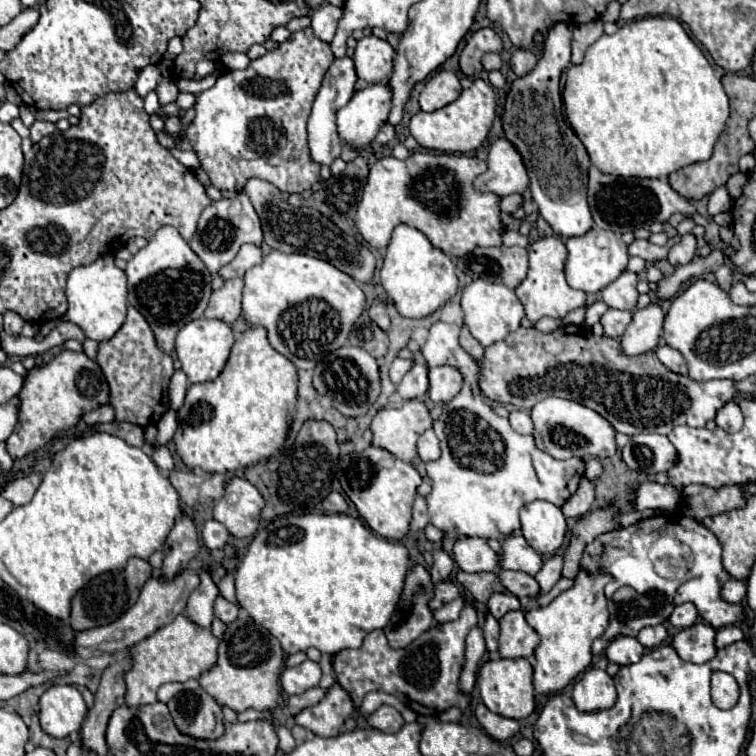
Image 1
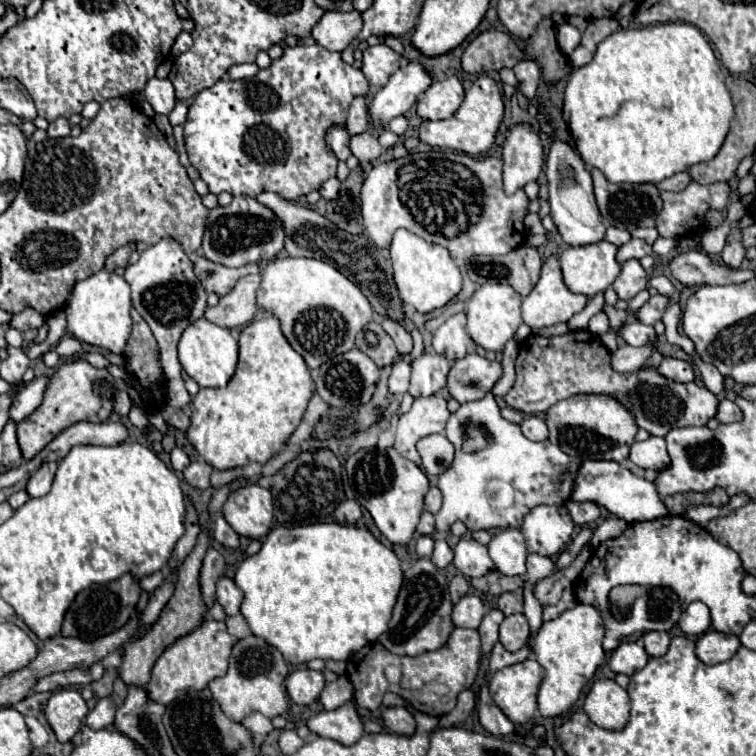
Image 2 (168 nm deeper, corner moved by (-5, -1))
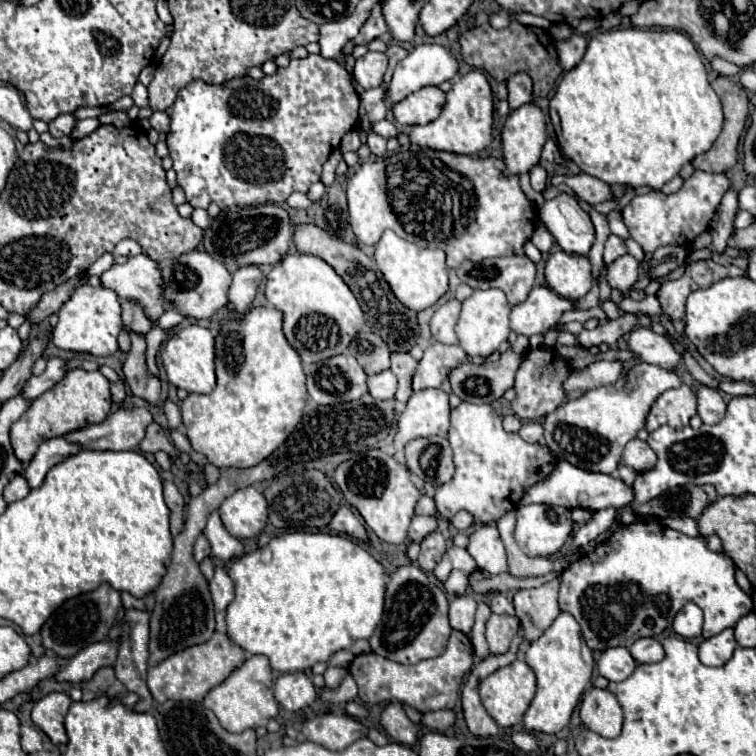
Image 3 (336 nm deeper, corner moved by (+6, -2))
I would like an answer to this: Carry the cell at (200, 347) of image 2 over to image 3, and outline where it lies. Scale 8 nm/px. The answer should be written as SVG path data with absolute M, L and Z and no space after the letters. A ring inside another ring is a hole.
M188 325L174 333L166 345L162 347L162 363L168 375L168 381L176 385L178 389L186 389L188 393L210 393L216 387L216 375L214 375L214 337L206 327L200 325Z

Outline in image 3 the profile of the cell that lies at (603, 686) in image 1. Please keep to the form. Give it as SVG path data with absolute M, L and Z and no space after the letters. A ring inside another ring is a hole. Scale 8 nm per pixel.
M592 689L580 703L582 723L602 737L618 737L622 731L622 709L608 689Z

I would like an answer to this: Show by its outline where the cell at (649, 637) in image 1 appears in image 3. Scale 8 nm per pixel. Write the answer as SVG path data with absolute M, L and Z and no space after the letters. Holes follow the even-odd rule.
M636 639L630 653L638 663L656 663L664 657L664 649L656 639Z

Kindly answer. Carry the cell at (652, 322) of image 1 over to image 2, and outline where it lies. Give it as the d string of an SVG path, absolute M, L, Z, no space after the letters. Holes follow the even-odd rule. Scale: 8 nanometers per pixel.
M621 344L613 354L611 354L611 364L617 372L633 372L639 370L647 358L653 354L653 350L657 348L657 344L643 344L639 348Z

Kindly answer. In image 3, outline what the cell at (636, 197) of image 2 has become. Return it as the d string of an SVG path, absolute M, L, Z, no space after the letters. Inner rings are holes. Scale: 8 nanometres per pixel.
M580 173L576 177L568 177L568 175L554 175L547 183L547 188L558 186L559 184L566 183L574 189L574 193L586 201L588 205L598 205L606 199L610 199L610 185L592 177L592 175L586 175L586 173Z

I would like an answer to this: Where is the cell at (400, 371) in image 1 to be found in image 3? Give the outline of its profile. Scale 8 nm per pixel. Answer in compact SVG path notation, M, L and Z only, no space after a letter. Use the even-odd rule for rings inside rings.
M390 369L368 377L368 391L374 399L392 399L396 393L396 385L396 375Z

